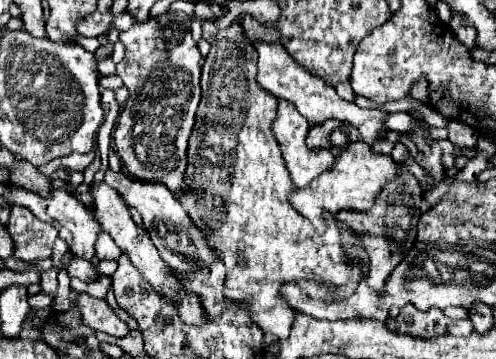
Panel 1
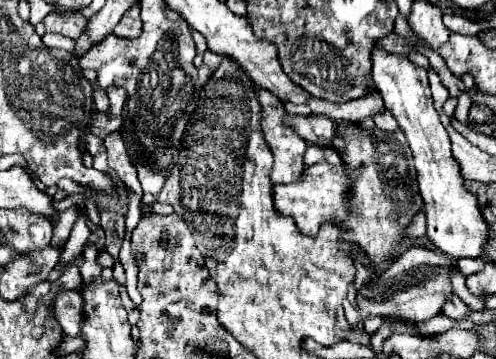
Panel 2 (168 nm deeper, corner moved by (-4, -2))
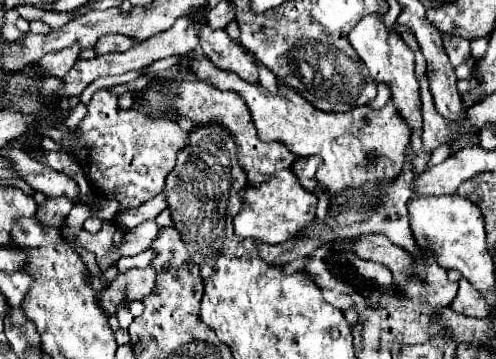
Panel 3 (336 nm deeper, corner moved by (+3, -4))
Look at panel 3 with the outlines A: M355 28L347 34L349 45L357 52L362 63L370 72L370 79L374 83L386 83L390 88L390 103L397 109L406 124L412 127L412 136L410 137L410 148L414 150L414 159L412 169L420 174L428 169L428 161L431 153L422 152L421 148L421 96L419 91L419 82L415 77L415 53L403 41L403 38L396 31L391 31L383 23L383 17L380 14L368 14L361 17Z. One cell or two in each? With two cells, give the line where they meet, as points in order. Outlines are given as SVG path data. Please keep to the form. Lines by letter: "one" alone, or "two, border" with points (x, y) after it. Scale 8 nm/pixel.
A: one

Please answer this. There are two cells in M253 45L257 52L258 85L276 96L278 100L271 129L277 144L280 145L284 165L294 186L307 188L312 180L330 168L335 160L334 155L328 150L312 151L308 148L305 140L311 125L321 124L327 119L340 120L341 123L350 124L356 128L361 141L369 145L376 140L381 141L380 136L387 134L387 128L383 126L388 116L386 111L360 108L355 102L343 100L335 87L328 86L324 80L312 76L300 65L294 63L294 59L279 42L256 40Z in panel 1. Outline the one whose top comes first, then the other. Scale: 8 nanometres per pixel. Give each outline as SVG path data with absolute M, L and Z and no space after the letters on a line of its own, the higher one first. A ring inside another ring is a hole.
M256 40L253 42L257 52L257 82L266 92L273 96L285 98L296 110L300 112L309 125L321 124L327 119L340 120L341 123L350 124L359 132L362 142L372 145L374 141L381 141L380 136L387 134L387 128L383 126L388 113L381 109L360 108L355 102L343 100L335 90L328 86L321 78L312 76L300 65L294 63L294 59L288 55L285 48L279 42Z
M277 97L277 100L276 116L271 125L272 134L276 137L277 144L280 145L284 165L289 172L292 183L298 188L307 188L312 180L320 176L320 173L330 168L335 157L328 150L312 151L312 149L308 148L305 142L310 129L308 120L304 119L304 116L301 116L296 107L288 103L285 98Z

